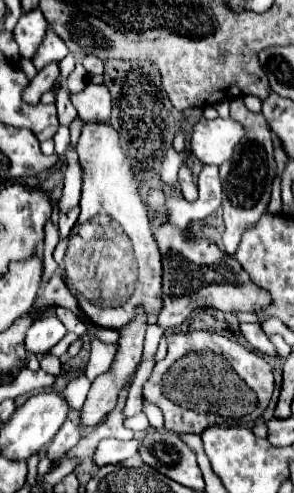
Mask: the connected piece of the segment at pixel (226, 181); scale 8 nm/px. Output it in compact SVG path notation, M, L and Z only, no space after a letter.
M231 99L231 117L243 125L245 129L245 141L241 141L241 145L237 145L237 149L233 149L233 157L229 161L225 161L225 165L219 167L221 173L221 185L223 185L223 219L225 219L225 233L223 233L223 243L225 243L225 251L227 253L235 253L241 235L245 233L245 229L249 229L251 225L255 225L259 221L259 217L267 211L269 199L271 199L271 185L275 179L275 157L273 157L273 143L271 143L271 131L269 125L265 123L261 113L251 113L245 105L243 99Z

